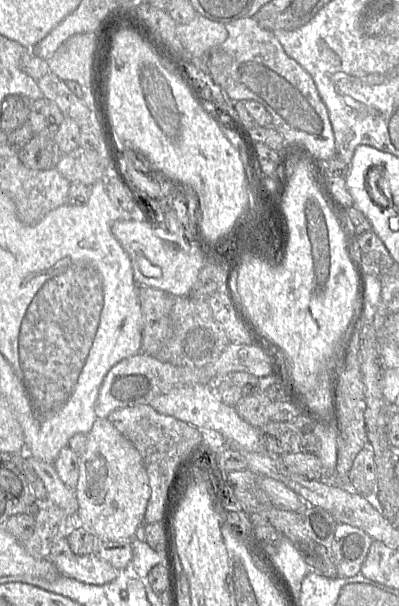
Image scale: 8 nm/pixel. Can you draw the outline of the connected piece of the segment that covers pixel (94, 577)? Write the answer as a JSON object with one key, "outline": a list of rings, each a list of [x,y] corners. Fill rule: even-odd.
{"outline":[[[66,536],[53,546],[49,558],[61,575],[88,584],[107,584],[113,581],[120,572],[98,555],[74,554]]]}

